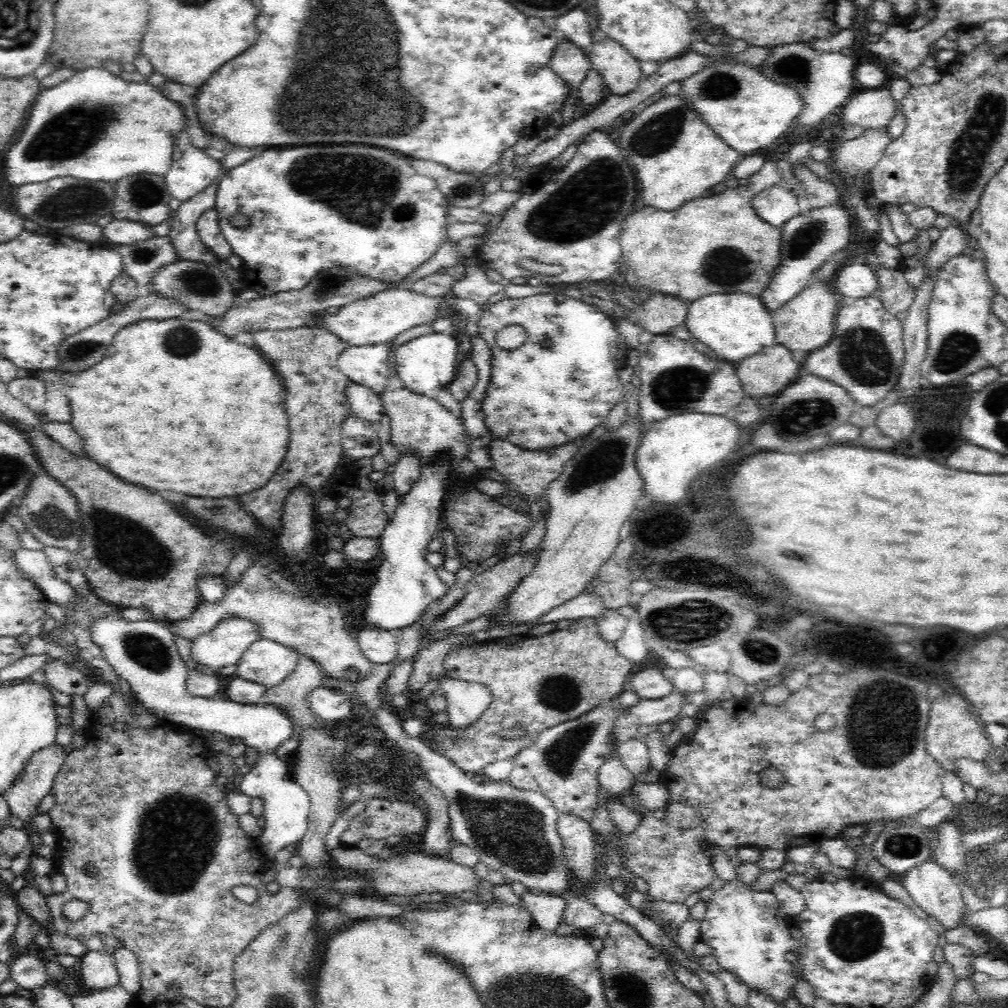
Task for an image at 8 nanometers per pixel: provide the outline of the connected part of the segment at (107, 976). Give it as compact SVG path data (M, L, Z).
M90 950L78 959L78 975L82 976L84 986L92 990L102 990L116 986L120 982L113 954L105 950Z

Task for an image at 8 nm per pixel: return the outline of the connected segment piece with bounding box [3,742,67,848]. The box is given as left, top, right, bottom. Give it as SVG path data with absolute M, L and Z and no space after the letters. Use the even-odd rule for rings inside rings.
M58 743L52 744L52 746L46 746L44 750L38 750L27 762L27 766L22 773L22 776L16 781L15 785L12 785L4 794L3 797L8 803L11 814L20 818L23 822L23 828L28 830L29 841L32 843L33 848L40 846L42 843L42 835L32 827L32 818L38 816L38 806L42 802L42 798L49 794L54 785L56 776L60 773L61 767L67 758L67 754L64 752L64 747L58 745Z

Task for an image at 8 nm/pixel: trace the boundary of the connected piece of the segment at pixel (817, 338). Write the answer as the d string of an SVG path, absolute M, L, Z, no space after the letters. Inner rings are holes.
M812 280L802 291L800 295L774 311L772 321L776 329L775 343L786 346L792 352L804 350L810 353L830 342L834 334L839 296L832 285L832 280Z

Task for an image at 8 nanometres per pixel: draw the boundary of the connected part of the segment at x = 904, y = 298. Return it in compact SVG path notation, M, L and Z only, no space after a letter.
M877 267L875 273L878 275L879 287L873 296L894 316L906 312L913 304L917 291L908 284L903 271L898 268Z

